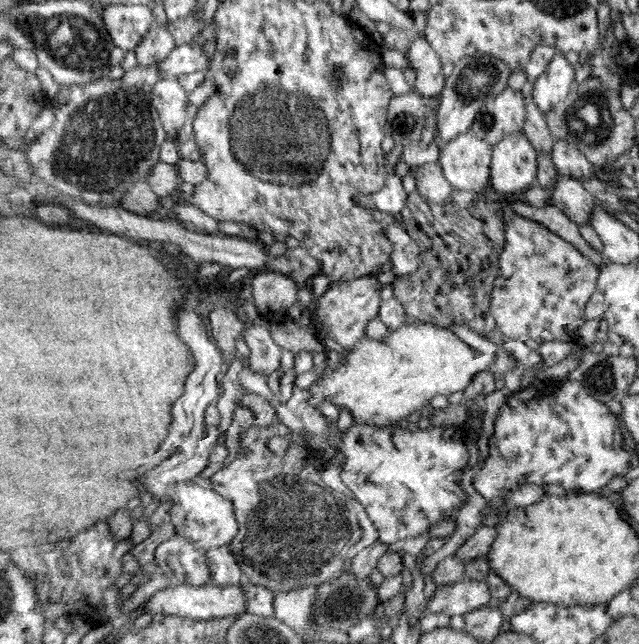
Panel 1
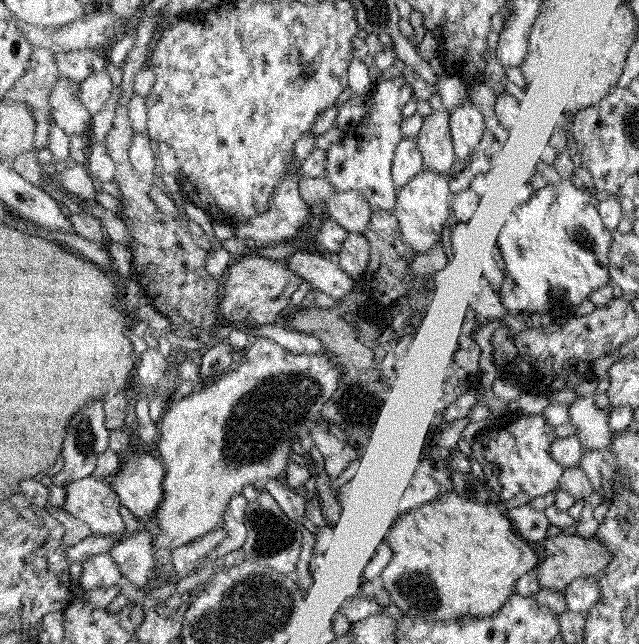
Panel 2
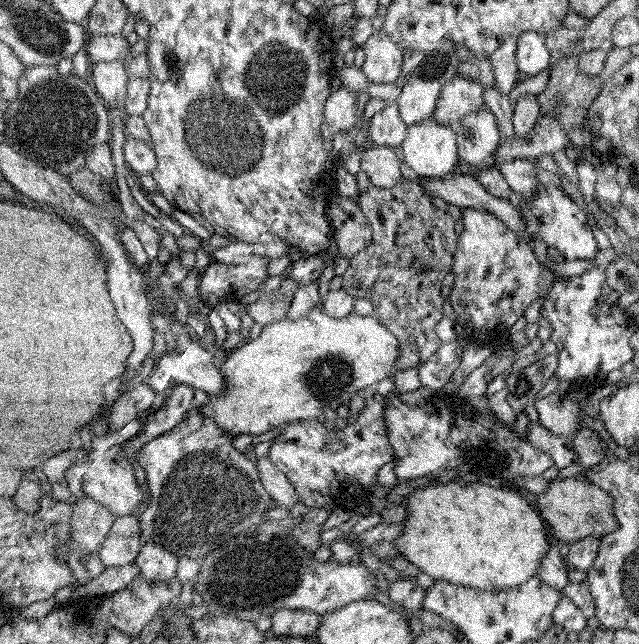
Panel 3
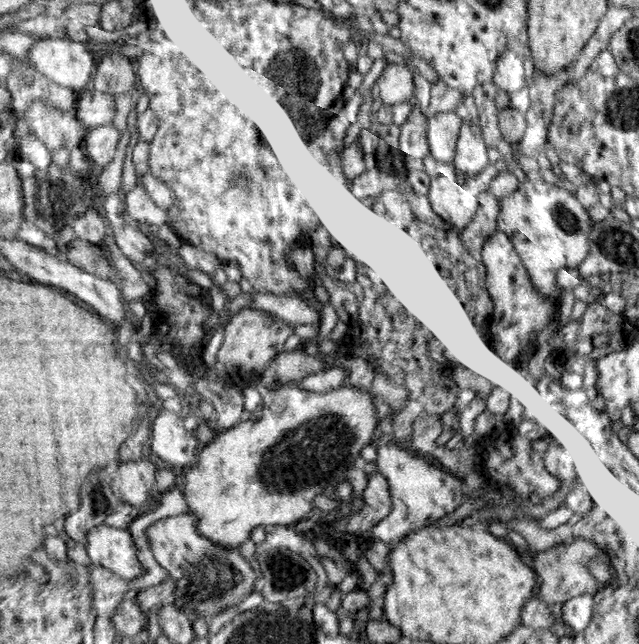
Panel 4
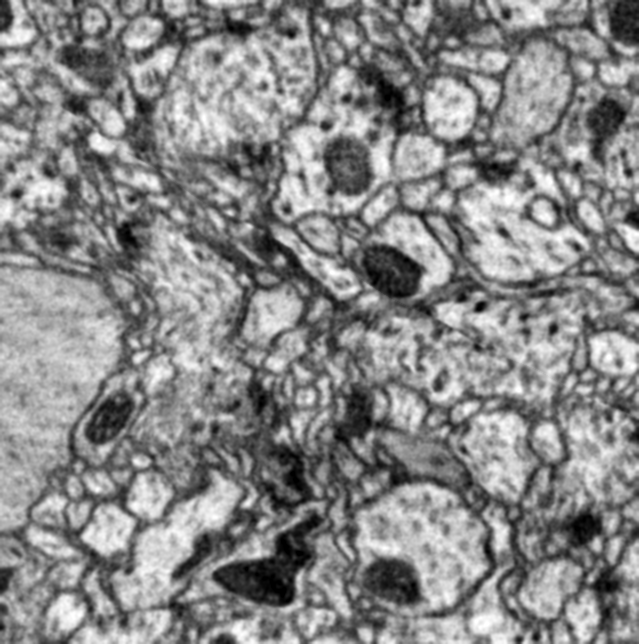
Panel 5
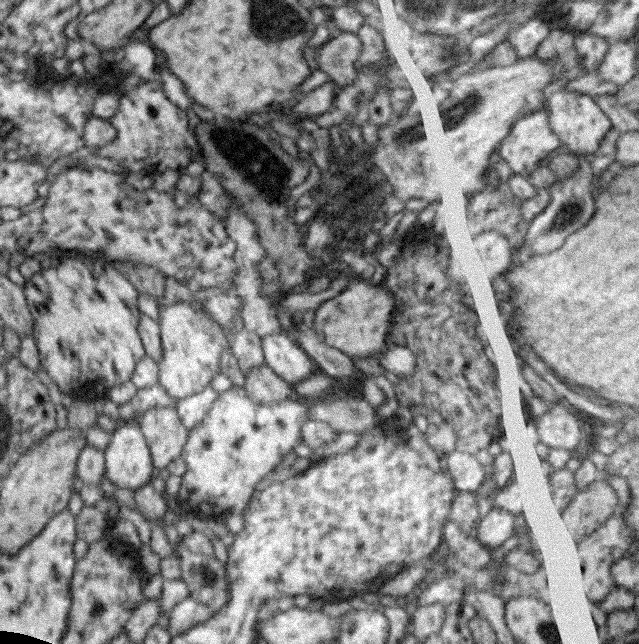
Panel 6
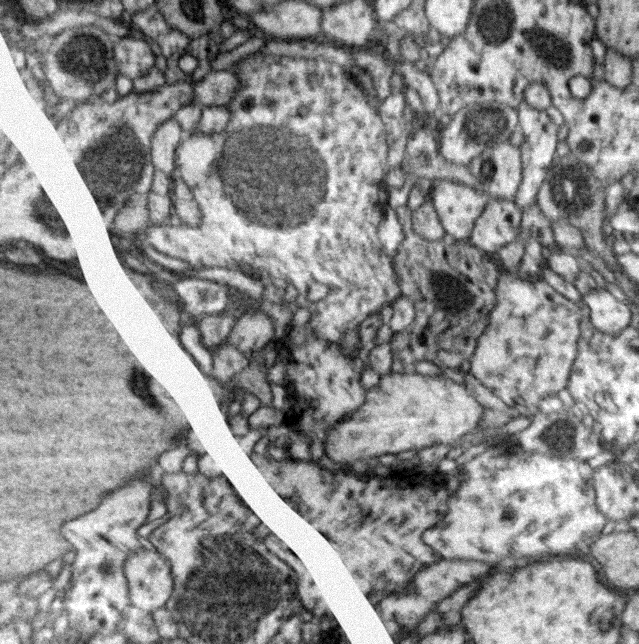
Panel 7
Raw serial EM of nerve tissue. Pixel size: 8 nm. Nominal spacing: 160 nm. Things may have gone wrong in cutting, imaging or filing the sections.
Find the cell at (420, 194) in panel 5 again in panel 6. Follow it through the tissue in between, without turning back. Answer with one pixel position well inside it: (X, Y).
(155, 395)

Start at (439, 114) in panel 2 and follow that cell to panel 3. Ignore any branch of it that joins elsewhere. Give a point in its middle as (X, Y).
(462, 96)

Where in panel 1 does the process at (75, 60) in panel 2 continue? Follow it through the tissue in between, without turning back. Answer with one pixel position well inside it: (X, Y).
(186, 60)

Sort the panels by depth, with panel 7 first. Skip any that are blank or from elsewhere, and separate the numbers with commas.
7, 1, 3, 4, 2, 6, 5

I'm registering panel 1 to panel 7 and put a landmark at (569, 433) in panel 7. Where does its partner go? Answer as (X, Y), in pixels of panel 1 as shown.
(608, 368)

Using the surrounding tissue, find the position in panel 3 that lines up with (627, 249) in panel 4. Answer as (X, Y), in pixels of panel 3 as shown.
(629, 246)

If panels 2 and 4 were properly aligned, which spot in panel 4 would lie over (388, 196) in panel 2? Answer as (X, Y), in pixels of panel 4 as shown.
(417, 203)

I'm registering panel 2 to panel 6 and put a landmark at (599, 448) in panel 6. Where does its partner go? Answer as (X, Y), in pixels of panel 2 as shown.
(24, 176)

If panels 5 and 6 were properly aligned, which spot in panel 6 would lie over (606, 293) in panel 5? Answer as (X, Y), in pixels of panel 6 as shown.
(12, 240)

